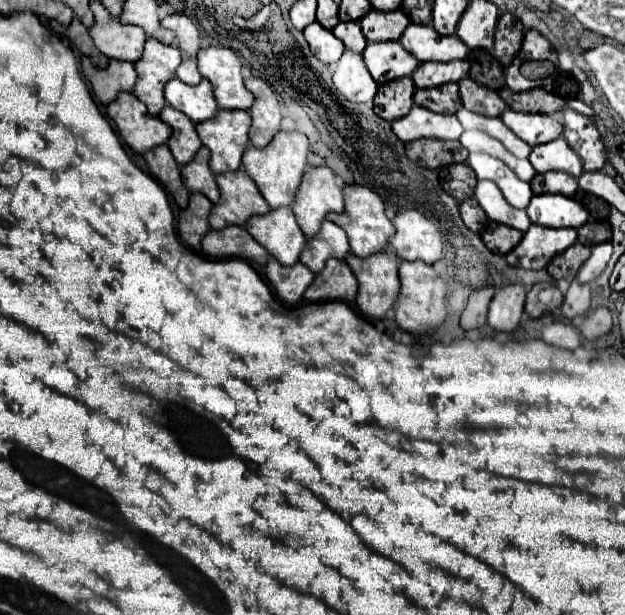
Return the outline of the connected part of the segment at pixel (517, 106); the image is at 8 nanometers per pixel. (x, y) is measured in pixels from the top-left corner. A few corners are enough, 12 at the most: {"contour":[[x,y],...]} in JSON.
{"contour":[[503,87],[499,95],[513,111],[553,115],[565,101],[543,87],[513,93]]}

